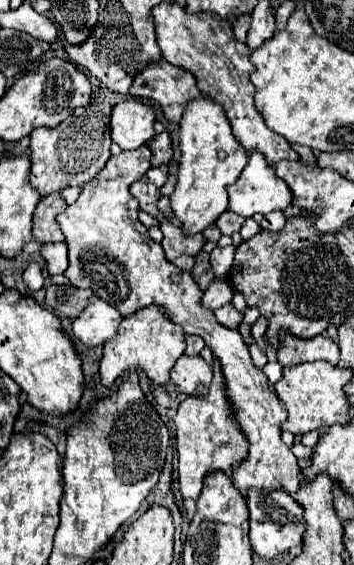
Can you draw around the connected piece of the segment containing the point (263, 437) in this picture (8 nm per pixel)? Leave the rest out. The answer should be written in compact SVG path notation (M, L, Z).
M144 144L132 152L120 152L112 156L98 176L86 182L74 204L68 204L64 214L58 216L62 234L68 244L70 266L66 278L78 288L90 288L102 300L118 308L122 316L130 316L138 308L150 304L162 304L166 316L180 324L186 334L198 334L206 346L220 360L226 378L226 394L236 410L236 422L250 440L246 460L232 470L234 486L246 496L248 488L262 490L286 490L296 492L300 486L300 468L292 450L280 440L280 424L286 420L286 408L276 392L270 388L266 374L252 364L248 346L238 330L224 328L216 322L212 310L200 304L202 290L194 282L192 274L176 268L166 260L162 246L154 242L146 226L138 222L138 202L130 194L130 184L140 180L150 168L150 148Z

